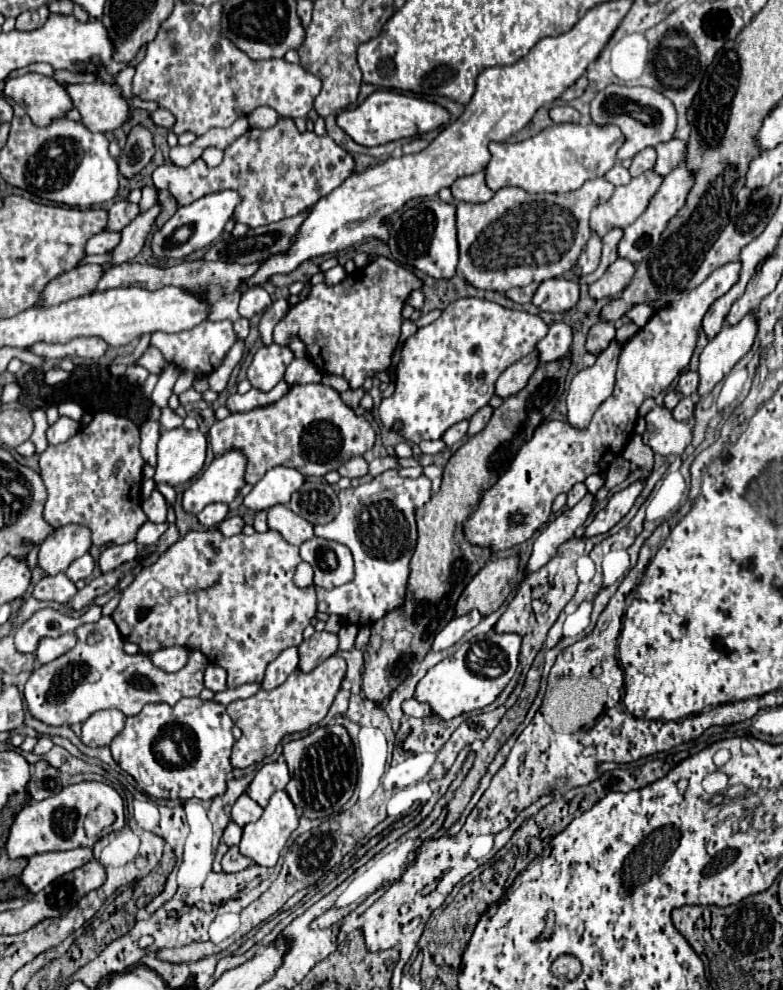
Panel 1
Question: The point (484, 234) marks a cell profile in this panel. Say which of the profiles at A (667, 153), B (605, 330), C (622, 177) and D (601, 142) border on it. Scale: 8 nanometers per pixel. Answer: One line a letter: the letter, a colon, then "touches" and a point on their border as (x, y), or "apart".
A: apart
B: apart
C: touches (608, 181)
D: touches (548, 192)

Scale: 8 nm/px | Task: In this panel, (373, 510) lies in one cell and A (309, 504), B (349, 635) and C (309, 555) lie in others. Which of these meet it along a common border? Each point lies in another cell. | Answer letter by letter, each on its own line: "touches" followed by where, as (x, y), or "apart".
A: touches (335, 515)
B: touches (350, 622)
C: touches (352, 559)

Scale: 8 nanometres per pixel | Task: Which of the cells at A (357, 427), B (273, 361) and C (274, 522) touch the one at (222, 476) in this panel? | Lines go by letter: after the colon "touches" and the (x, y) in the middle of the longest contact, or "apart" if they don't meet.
A: touches (245, 456)
B: apart
C: apart

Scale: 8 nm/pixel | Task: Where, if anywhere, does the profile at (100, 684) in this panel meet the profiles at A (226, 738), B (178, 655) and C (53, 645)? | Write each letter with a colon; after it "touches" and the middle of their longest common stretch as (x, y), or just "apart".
A: touches (164, 703)
B: touches (166, 670)
C: touches (64, 652)

